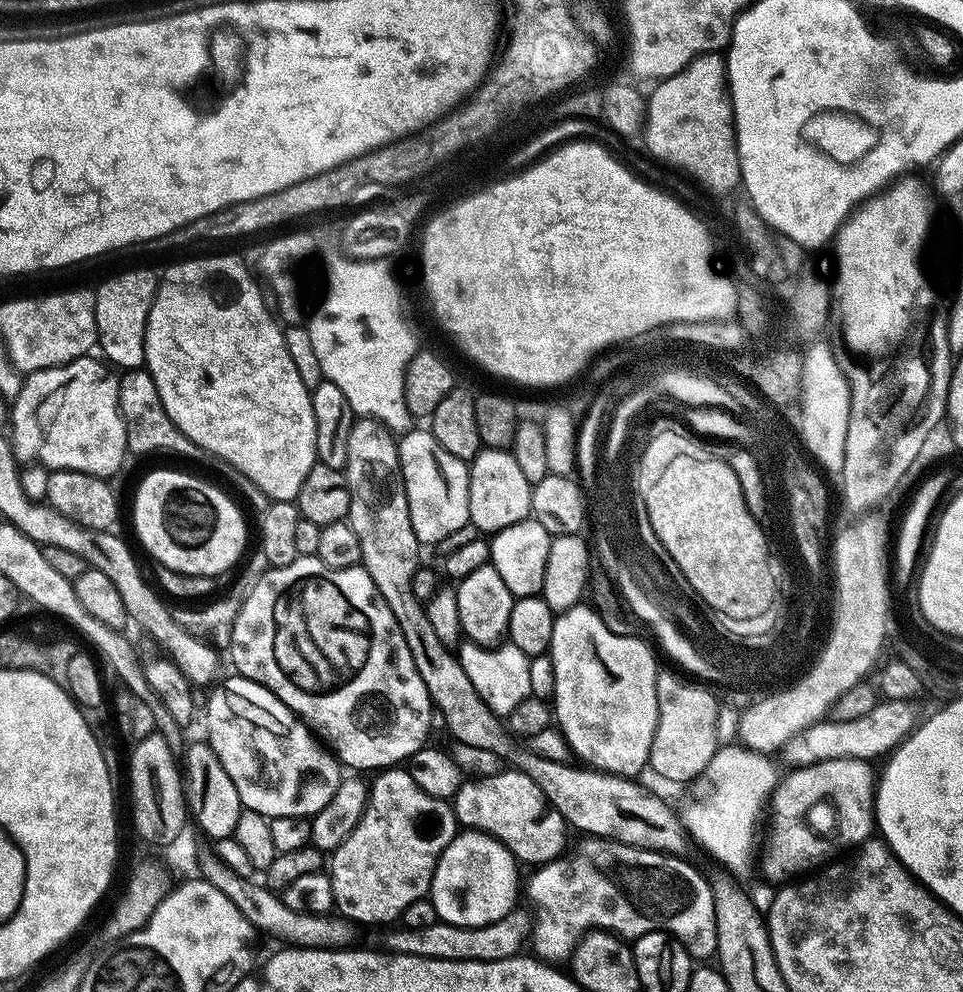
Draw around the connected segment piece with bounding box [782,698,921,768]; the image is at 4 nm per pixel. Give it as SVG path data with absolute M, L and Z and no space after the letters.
M881 699L866 714L866 718L850 718L838 720L828 718L818 724L812 724L804 732L800 732L790 742L784 744L782 757L788 766L805 768L818 762L830 762L834 758L854 758L876 762L876 759L887 757L893 748L898 747L916 727L921 719L920 708L915 699L889 700Z

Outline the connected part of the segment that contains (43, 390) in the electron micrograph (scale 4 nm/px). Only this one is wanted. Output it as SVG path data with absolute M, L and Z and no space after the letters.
M93 355L80 356L78 359L71 360L70 363L63 364L60 367L47 368L46 370L29 372L25 375L20 385L18 395L12 400L9 413L9 423L12 426L10 431L10 443L13 456L19 463L41 463L51 471L60 471L62 469L74 470L78 473L90 474L94 477L111 479L122 466L124 458L128 456L128 443L126 442L125 422L121 417L120 402L118 400L118 388L120 386L119 375L99 357Z

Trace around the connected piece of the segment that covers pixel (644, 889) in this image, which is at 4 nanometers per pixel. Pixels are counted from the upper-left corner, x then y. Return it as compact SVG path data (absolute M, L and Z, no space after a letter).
M588 836L580 838L576 845L569 847L566 854L561 854L548 864L541 864L535 869L536 872L532 877L526 880L526 900L532 903L531 912L531 931L530 931L530 948L539 959L545 962L560 962L556 960L567 961L571 957L572 952L579 946L585 935L593 930L613 933L625 941L634 942L640 936L645 936L651 932L666 932L668 935L679 940L680 945L687 950L689 956L696 962L708 962L716 956L716 897L714 888L708 885L708 880L695 868L692 864L680 860L679 855L661 852L650 848L635 848L629 844L619 844L616 840L602 840L599 836Z

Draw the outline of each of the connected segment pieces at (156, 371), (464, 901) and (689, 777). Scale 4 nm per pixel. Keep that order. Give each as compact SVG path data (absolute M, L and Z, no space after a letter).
M196 256L193 260L180 260L177 264L170 265L165 270L164 276L162 272L162 279L156 290L156 300L152 303L150 318L146 322L144 362L148 373L154 378L154 386L158 386L158 398L162 398L162 406L166 406L166 414L170 414L174 426L178 426L178 430L182 430L182 434L186 434L190 442L202 446L209 457L225 460L230 462L230 466L242 470L242 474L246 474L246 478L250 478L250 482L254 482L258 490L268 495L269 501L295 501L297 494L302 490L302 482L306 482L306 474L310 474L310 470L318 462L316 459L318 437L314 426L312 394L302 382L301 375L298 374L297 367L290 358L290 350L287 349L284 337L285 329L281 321L274 315L270 304L264 301L264 296L260 293L261 285L257 277L253 276L236 256Z
M471 830L457 831L456 836L442 850L438 858L438 866L434 870L434 878L430 889L430 899L436 911L437 921L454 926L490 926L490 922L498 922L498 918L506 918L517 907L516 899L522 896L522 876L518 869L518 861L505 844L498 842L485 832Z
M661 671L656 677L658 694L658 722L650 757L651 771L656 771L672 784L684 784L702 776L710 758L718 747L716 738L716 709L718 700L712 697L713 689L700 682L693 682L683 675Z

